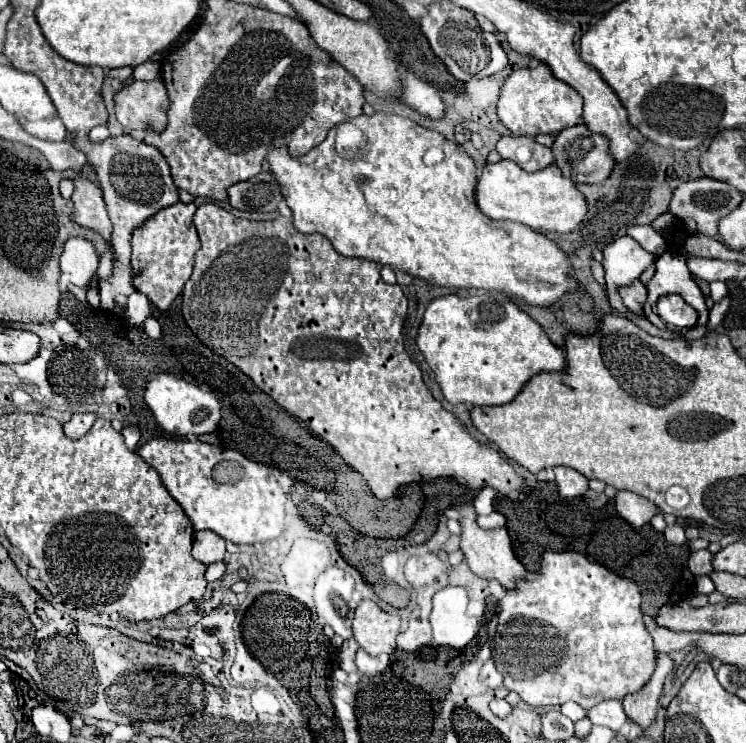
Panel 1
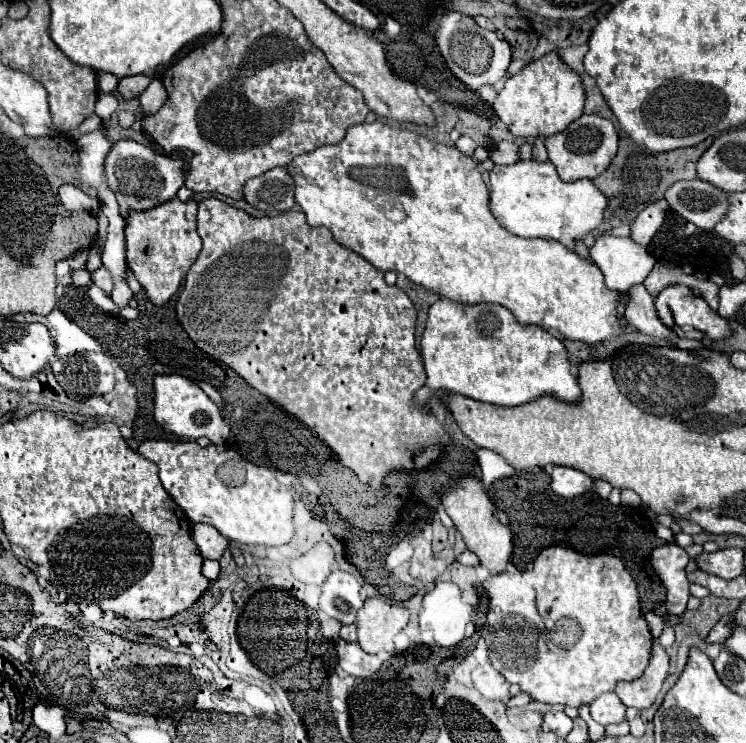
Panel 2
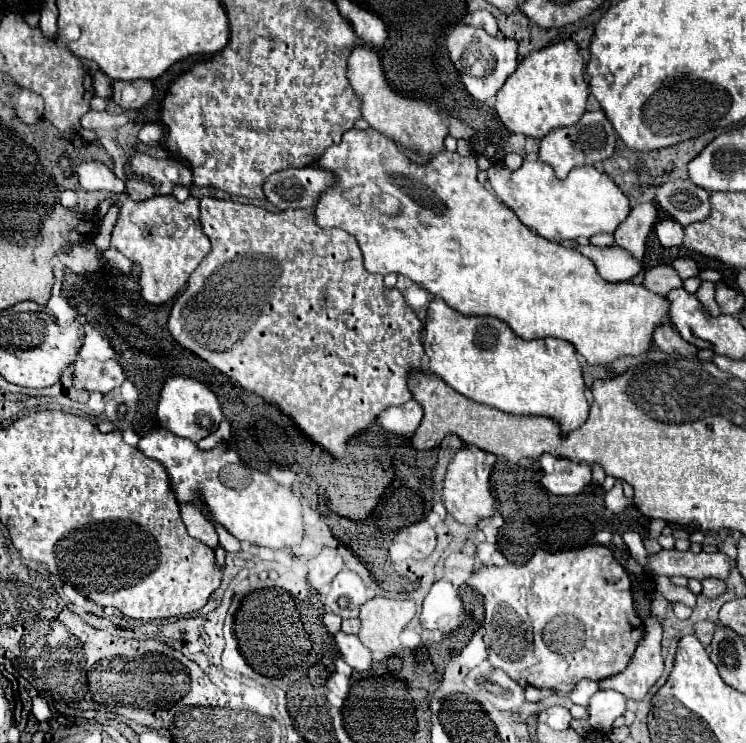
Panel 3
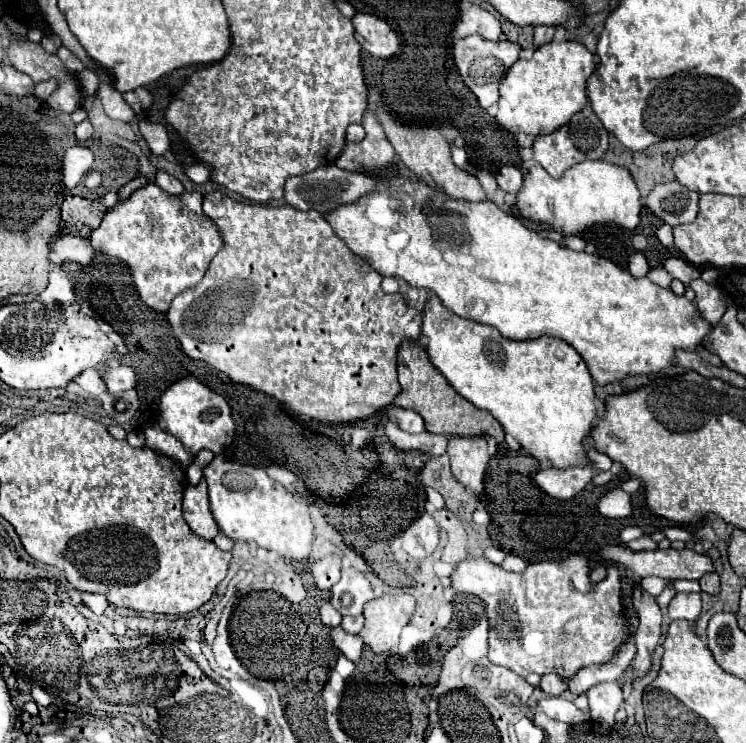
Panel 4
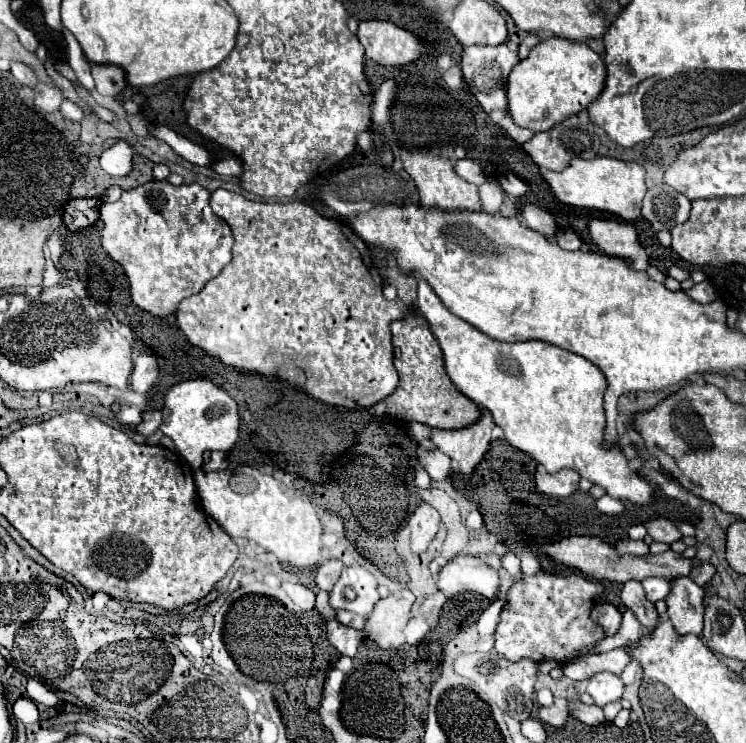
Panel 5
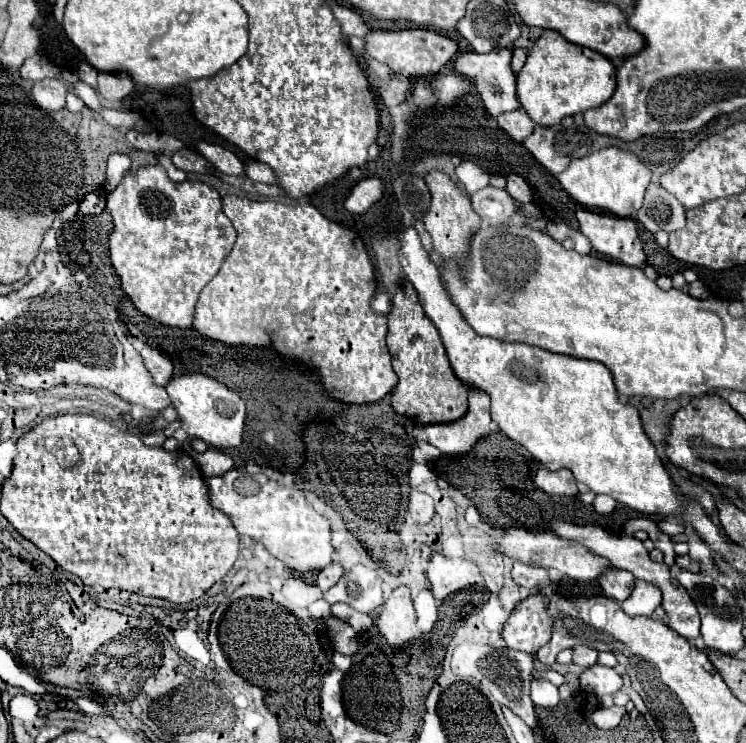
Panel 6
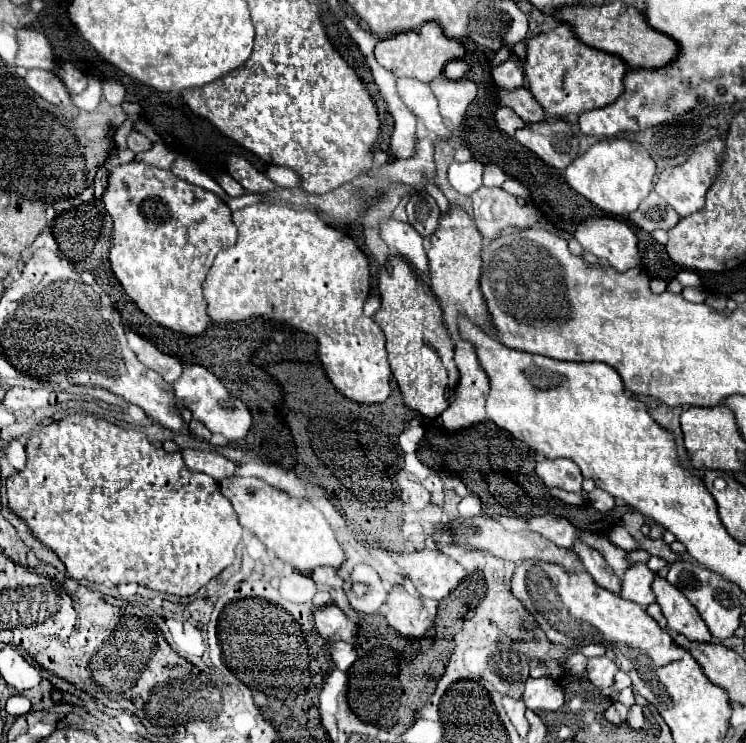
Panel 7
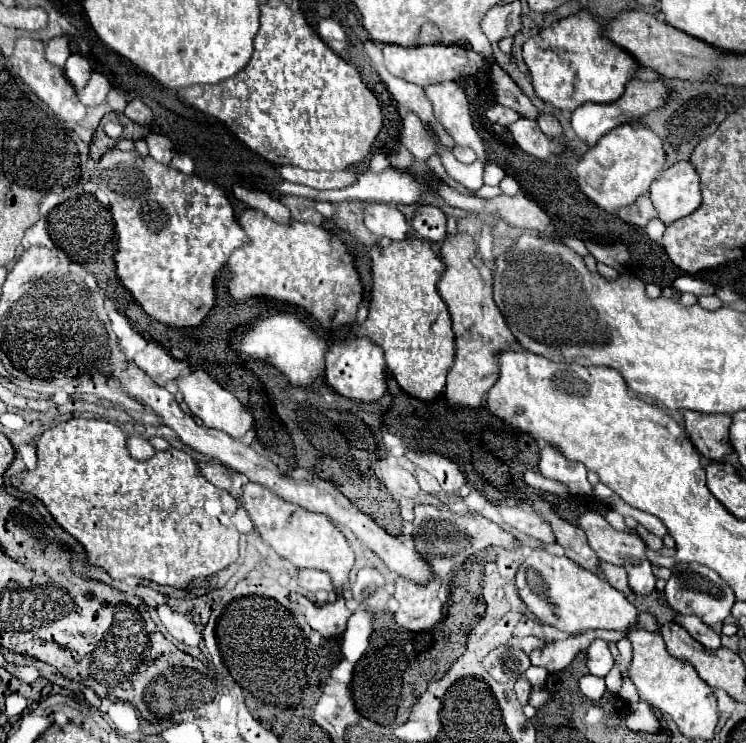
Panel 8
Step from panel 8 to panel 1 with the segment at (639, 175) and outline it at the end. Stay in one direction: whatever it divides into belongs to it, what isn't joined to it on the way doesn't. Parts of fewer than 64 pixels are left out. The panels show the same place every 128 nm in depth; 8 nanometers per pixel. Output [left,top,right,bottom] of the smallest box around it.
[476,160,588,234]

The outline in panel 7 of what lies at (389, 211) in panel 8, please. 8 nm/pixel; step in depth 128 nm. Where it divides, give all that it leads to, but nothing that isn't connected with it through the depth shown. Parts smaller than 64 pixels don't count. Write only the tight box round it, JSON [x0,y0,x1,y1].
[380,218,428,274]

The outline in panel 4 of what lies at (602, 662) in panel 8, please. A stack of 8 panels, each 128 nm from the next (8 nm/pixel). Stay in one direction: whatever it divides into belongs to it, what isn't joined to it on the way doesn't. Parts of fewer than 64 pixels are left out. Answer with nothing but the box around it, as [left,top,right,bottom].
[588,682,622,726]

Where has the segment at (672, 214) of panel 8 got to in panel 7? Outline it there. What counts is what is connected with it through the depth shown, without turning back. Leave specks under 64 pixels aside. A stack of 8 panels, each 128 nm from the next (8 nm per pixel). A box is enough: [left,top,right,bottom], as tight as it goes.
[654,138,724,216]

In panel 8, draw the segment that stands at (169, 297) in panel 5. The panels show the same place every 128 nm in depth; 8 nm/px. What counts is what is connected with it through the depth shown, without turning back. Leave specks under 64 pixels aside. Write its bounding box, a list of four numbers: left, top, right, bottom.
[80,148,248,328]

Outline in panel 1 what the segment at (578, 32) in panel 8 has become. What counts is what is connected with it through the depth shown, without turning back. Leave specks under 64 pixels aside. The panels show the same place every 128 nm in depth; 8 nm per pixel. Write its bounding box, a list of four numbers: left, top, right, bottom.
[498,64,582,136]

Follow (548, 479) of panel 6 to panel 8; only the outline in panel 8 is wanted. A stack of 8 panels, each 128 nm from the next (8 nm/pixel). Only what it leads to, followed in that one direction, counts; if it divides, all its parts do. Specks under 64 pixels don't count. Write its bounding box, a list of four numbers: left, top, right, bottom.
[538,444,592,496]

